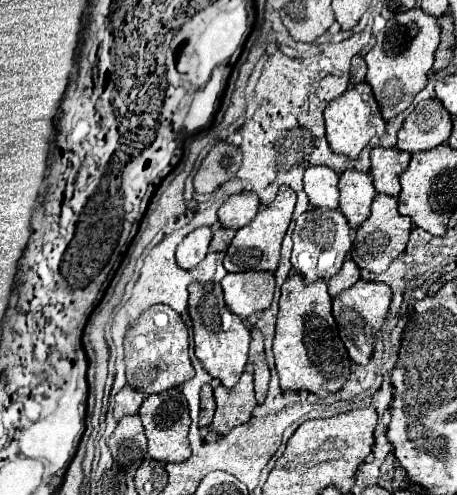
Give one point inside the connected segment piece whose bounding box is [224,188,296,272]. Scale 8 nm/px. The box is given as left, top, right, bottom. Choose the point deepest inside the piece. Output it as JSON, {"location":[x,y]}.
{"location":[256,246]}

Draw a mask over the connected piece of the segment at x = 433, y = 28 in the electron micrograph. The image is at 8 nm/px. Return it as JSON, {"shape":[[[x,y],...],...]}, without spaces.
{"shape":[[[422,8],[396,14],[386,28],[376,36],[374,48],[364,56],[368,64],[366,82],[372,86],[384,120],[400,114],[412,104],[412,98],[428,84],[428,72],[434,62],[434,52],[440,44],[438,20]]]}

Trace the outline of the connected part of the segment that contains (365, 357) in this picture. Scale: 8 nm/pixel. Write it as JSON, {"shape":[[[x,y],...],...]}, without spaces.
{"shape":[[[358,280],[352,288],[344,290],[342,296],[336,296],[332,300],[332,314],[334,314],[334,320],[338,324],[338,334],[346,346],[352,362],[368,364],[372,350],[374,350],[376,332],[380,330],[380,326],[388,314],[390,300],[392,300],[392,292],[386,284],[366,282],[366,280]]]}

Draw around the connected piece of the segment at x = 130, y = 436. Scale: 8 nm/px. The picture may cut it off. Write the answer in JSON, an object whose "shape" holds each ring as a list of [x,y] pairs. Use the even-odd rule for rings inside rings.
{"shape":[[[138,414],[124,416],[118,422],[116,430],[108,438],[108,446],[114,458],[112,468],[124,468],[124,472],[136,472],[136,468],[142,464],[146,456],[146,436]]]}

